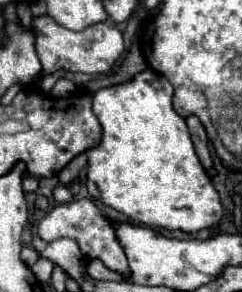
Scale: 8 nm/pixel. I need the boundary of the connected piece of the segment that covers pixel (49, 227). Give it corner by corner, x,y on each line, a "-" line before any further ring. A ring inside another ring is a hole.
74,200
68,204
58,204
56,208
52,208
46,218
40,222
38,228
38,236
46,242
52,242
56,238
72,238
78,242
80,252
88,258
88,260
100,260
106,268
122,274
122,276
130,276
130,268
126,264
126,254
124,248
120,246
114,226
112,222
100,212
100,208
92,202
92,200

